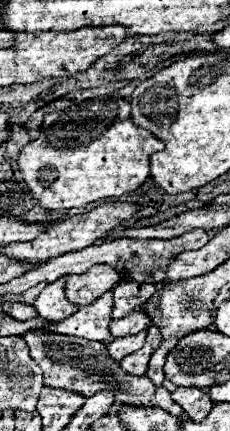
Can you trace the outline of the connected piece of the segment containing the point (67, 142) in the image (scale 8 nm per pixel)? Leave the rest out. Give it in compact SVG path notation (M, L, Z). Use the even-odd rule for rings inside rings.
M119 94L85 100L63 112L47 114L37 140L19 154L25 184L47 210L109 202L137 190L149 178L149 156L165 144L131 120L129 102Z

